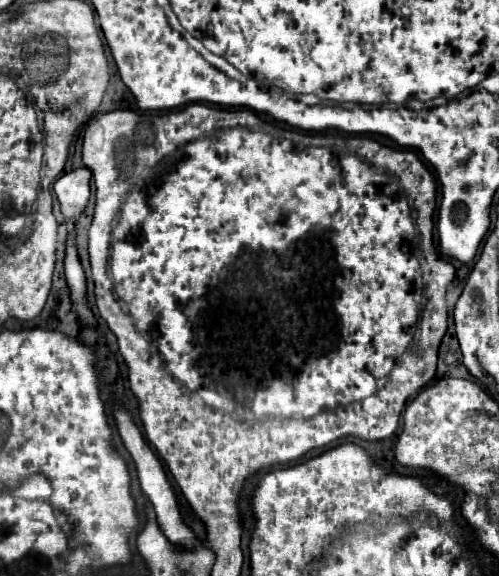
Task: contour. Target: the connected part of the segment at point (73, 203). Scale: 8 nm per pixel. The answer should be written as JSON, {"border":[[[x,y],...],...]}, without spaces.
{"border":[[[86,167],[68,171],[54,183],[54,193],[60,203],[60,211],[66,221],[76,219],[88,205],[90,199],[90,171]]]}

